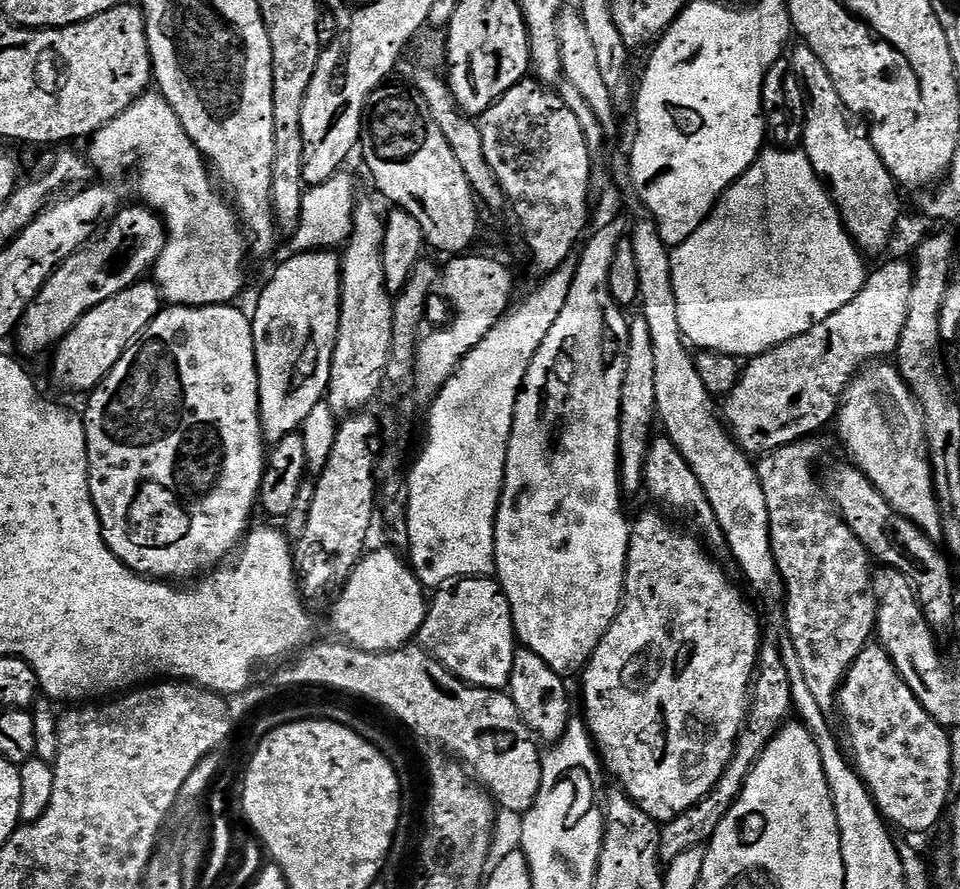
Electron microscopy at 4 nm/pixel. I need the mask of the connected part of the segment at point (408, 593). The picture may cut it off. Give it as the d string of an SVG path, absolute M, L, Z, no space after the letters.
M383 547L377 552L369 551L361 559L334 605L335 635L363 652L394 652L405 647L411 641L408 639L419 633L426 611L426 589L416 573L405 561L404 564L400 561L403 560L401 553Z

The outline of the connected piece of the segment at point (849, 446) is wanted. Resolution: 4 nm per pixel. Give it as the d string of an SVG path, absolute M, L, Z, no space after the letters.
M872 362L852 377L839 401L834 428L840 431L840 440L848 451L847 459L860 469L860 473L882 494L882 498L890 502L894 511L899 516L905 516L912 524L917 524L927 536L939 537L942 532L940 500L936 497L932 464L928 461L924 415L895 363Z

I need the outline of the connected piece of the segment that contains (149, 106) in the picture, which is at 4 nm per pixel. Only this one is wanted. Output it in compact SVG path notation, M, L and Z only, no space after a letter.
M156 90L145 92L129 108L122 110L122 114L92 133L90 143L92 145L86 151L86 156L97 173L124 172L140 160L140 196L144 199L141 201L153 212L162 214L167 228L162 254L154 265L154 283L161 297L169 305L179 307L233 303L244 280L242 266L246 256L246 234L242 221L235 207L226 199L225 193L214 183L206 158L198 146L194 146L190 134L186 134L178 114L174 114L166 98Z

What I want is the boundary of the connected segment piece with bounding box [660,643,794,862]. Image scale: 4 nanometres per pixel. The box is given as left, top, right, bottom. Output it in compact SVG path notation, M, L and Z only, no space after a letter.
M765 643L760 649L758 675L750 689L748 722L740 734L740 739L736 742L736 753L732 755L732 760L722 774L722 778L716 783L716 789L701 804L696 804L678 818L667 821L661 827L661 861L670 862L674 858L678 858L678 854L691 848L699 848L712 839L718 826L726 818L730 809L736 805L736 801L740 799L740 792L744 788L744 783L751 774L752 768L760 761L760 756L763 755L768 744L775 740L781 729L789 723L793 712L792 687L788 681L786 666L780 657L780 649L775 643Z

